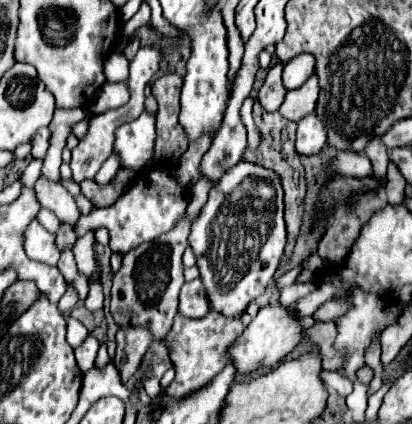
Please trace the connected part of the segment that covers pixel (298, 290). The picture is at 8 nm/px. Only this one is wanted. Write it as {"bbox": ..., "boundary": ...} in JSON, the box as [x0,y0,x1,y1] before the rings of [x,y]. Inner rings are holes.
{"bbox":[279,280,318,306],"boundary":[[[309,280],[305,283],[293,283],[281,290],[279,301],[282,306],[290,306],[293,302],[297,301],[301,297],[306,296],[310,292],[313,292],[318,287],[318,284],[314,280]]]}

